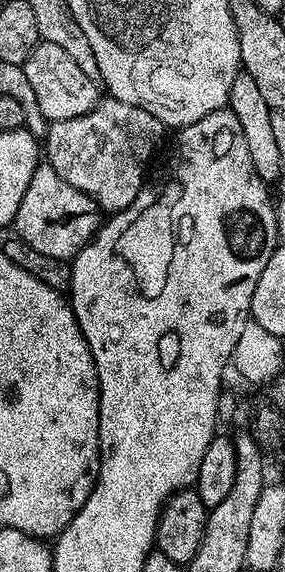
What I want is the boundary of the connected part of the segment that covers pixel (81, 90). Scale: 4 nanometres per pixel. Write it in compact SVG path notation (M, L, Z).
M38 40L23 68L27 83L31 83L31 88L35 91L36 112L41 112L46 117L46 122L75 119L91 111L99 100L98 82L83 75L83 71L79 71L79 63L75 63L75 59L71 59L71 55L67 55L67 51L63 51L63 47L55 43Z

